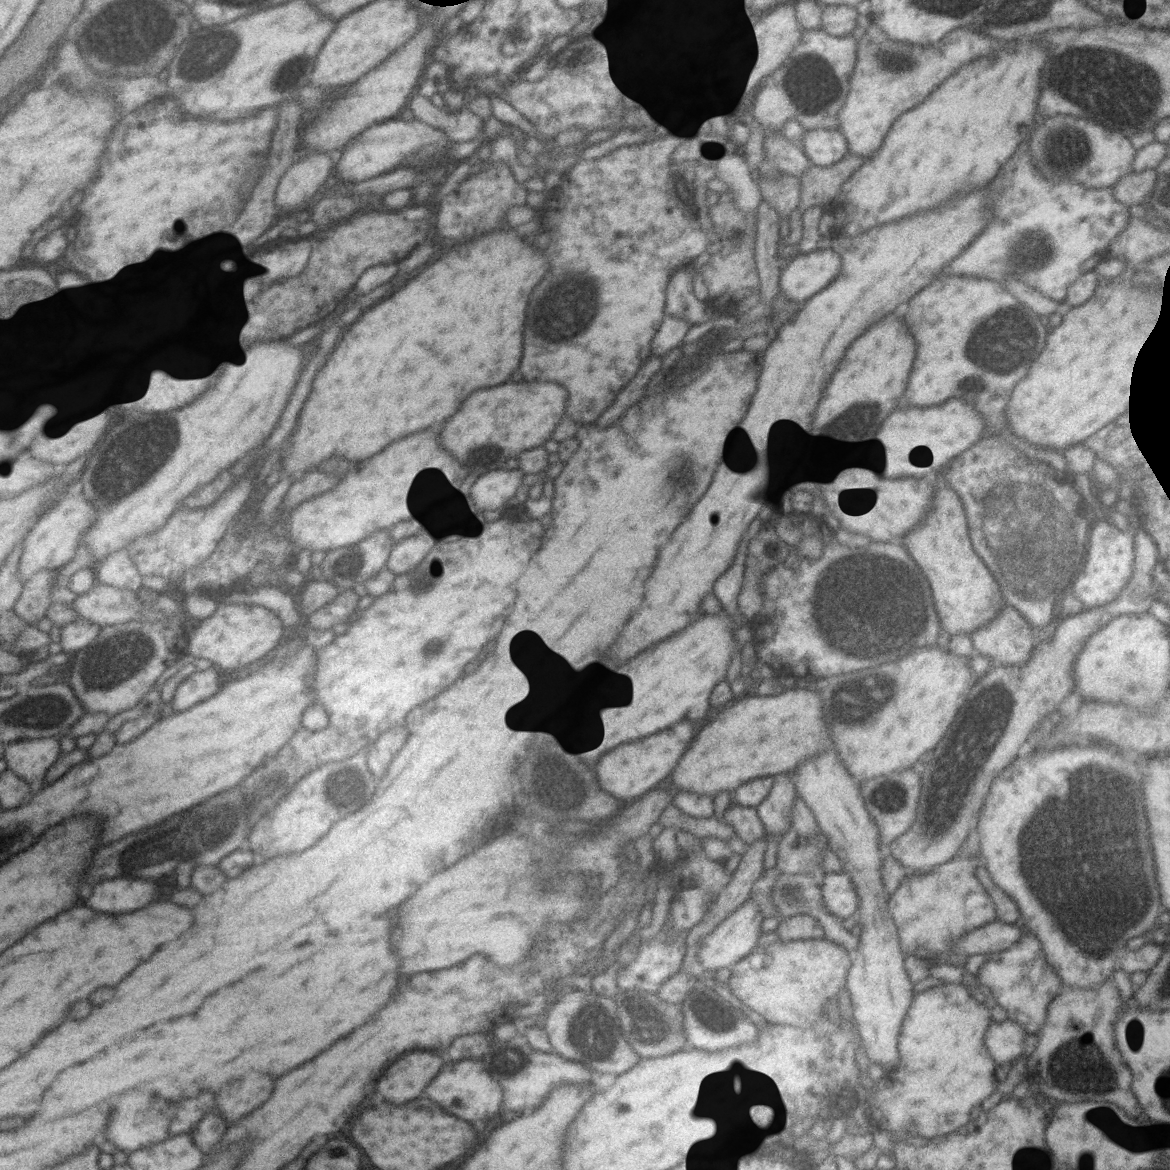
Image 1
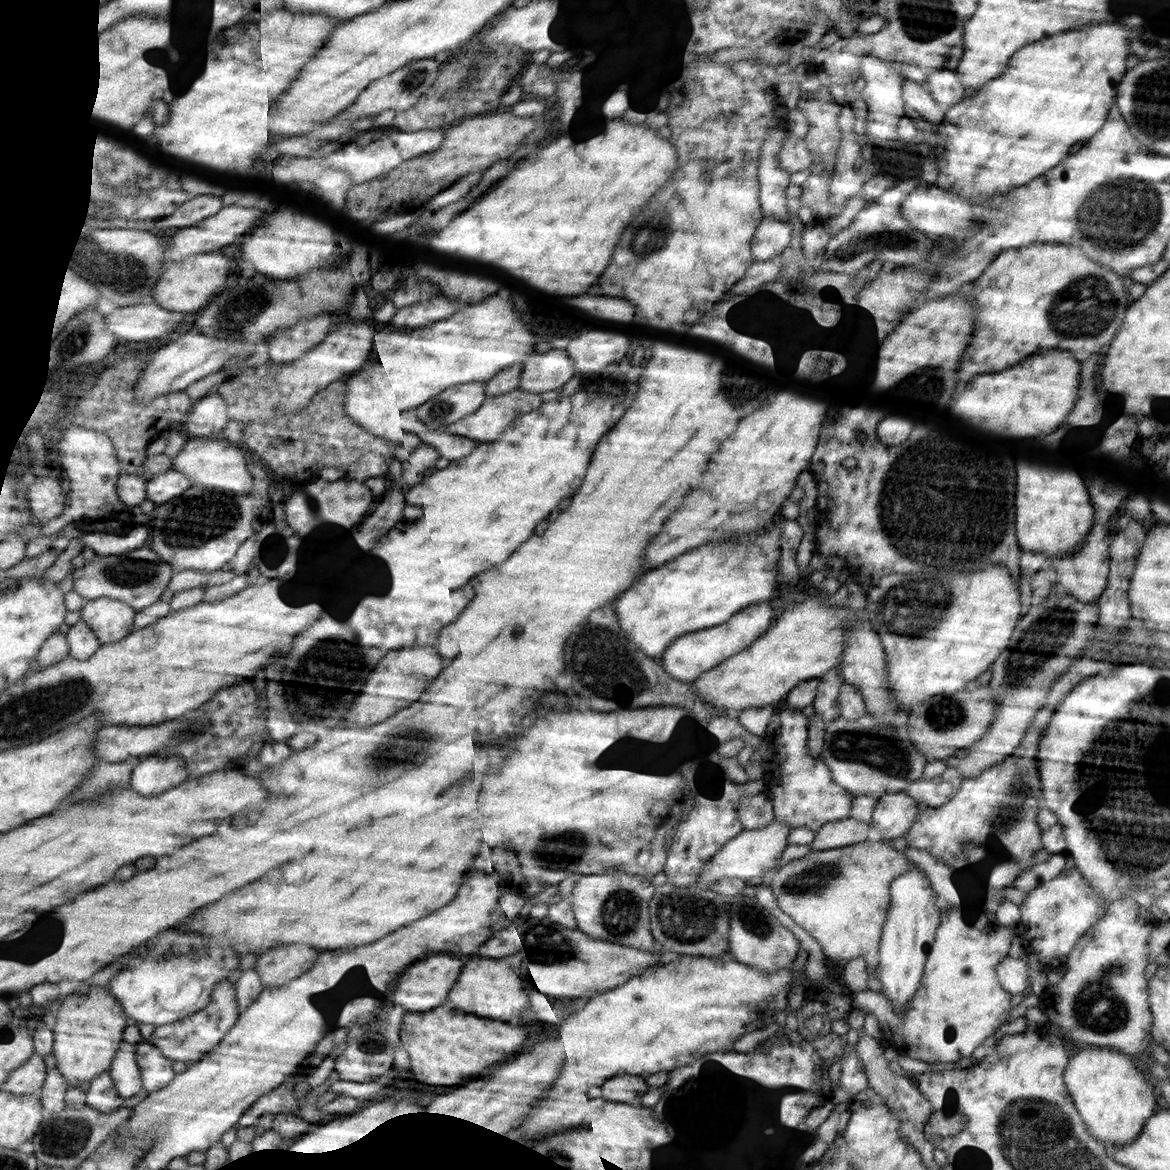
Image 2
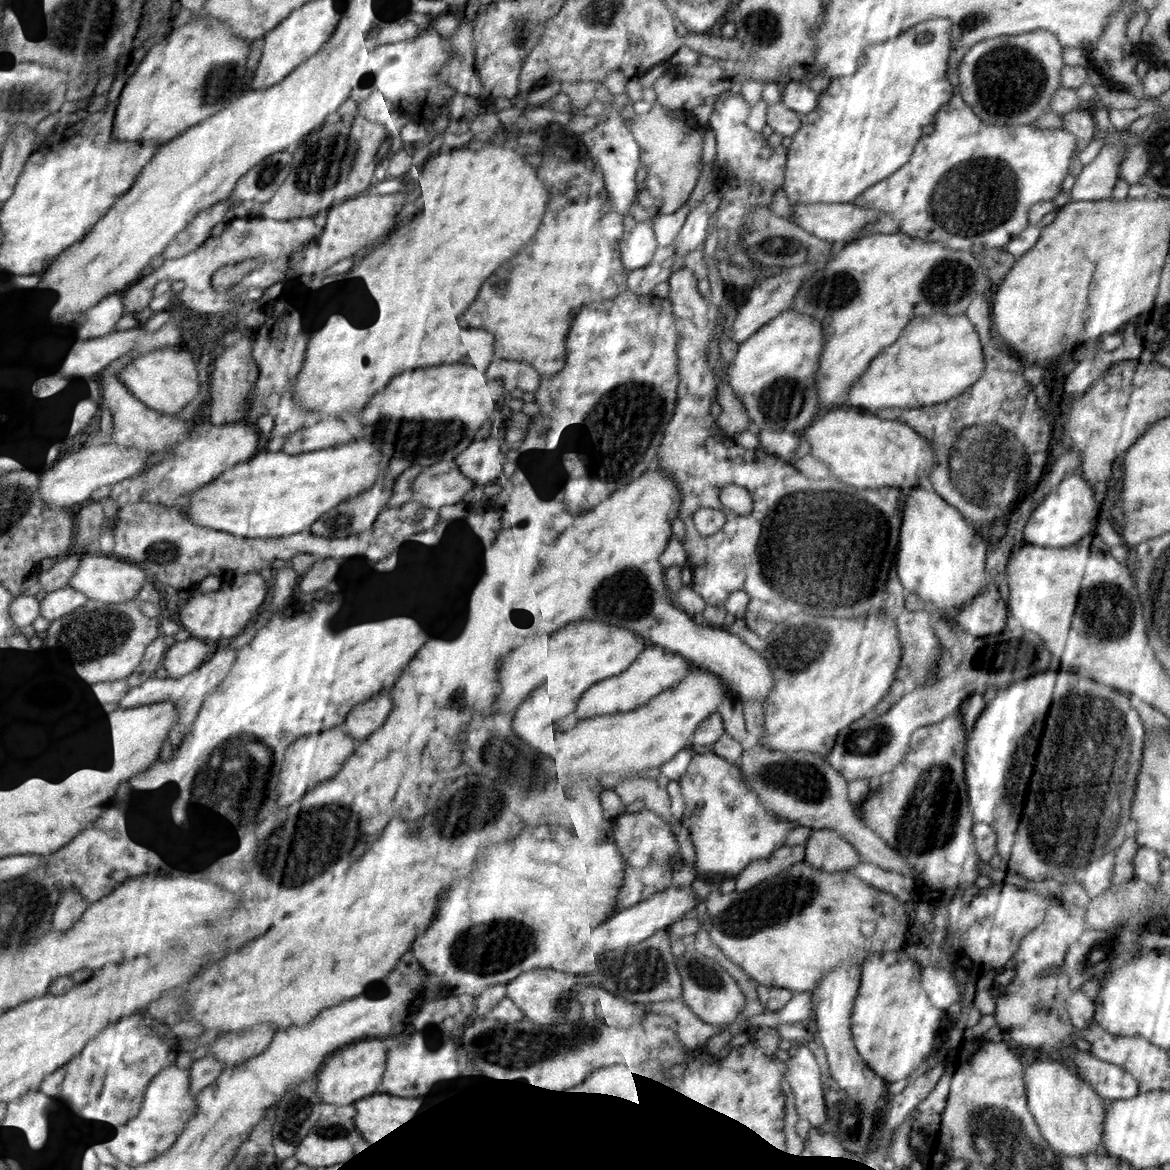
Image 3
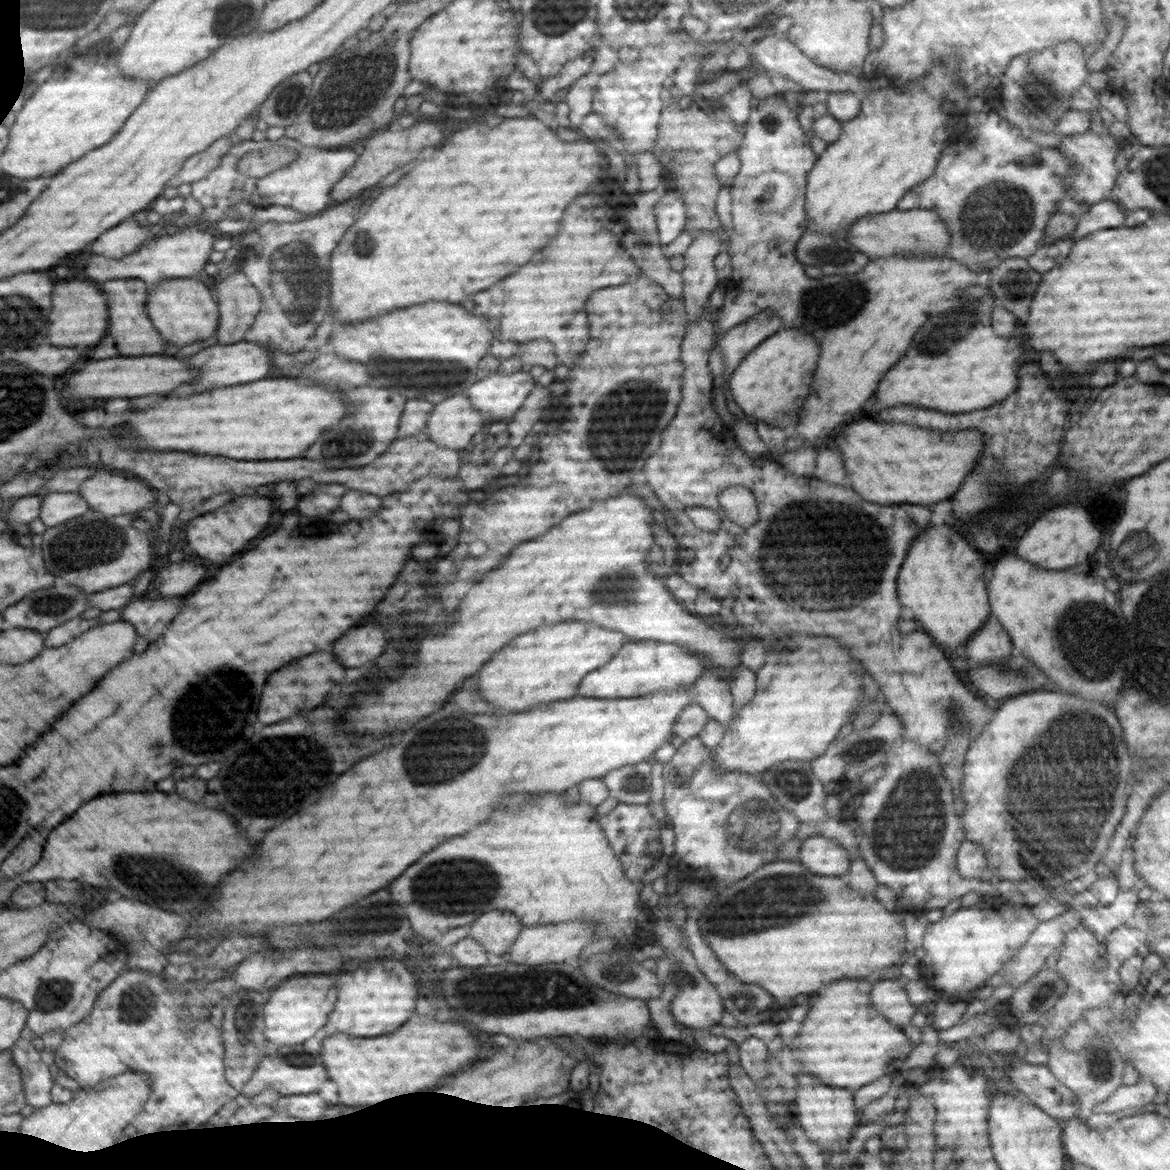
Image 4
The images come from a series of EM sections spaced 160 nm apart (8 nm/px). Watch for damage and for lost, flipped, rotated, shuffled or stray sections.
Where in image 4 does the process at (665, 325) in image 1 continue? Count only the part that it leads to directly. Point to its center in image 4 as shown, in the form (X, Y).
(669, 211)

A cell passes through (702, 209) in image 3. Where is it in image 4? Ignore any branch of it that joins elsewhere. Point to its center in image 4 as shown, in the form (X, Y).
(699, 274)

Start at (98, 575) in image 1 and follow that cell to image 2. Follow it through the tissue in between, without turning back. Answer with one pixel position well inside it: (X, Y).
(208, 416)

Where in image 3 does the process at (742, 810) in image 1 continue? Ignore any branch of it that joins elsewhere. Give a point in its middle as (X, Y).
(729, 828)

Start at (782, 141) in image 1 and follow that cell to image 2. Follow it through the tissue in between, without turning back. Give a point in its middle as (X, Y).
(914, 95)

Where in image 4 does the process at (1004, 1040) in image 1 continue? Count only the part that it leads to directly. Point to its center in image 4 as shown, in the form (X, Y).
(888, 997)

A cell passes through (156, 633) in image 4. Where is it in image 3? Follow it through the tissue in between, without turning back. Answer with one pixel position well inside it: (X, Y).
(189, 693)

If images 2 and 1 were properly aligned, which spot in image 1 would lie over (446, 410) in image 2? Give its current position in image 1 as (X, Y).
(369, 552)

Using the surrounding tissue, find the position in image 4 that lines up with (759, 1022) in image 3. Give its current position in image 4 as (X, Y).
(721, 1020)

